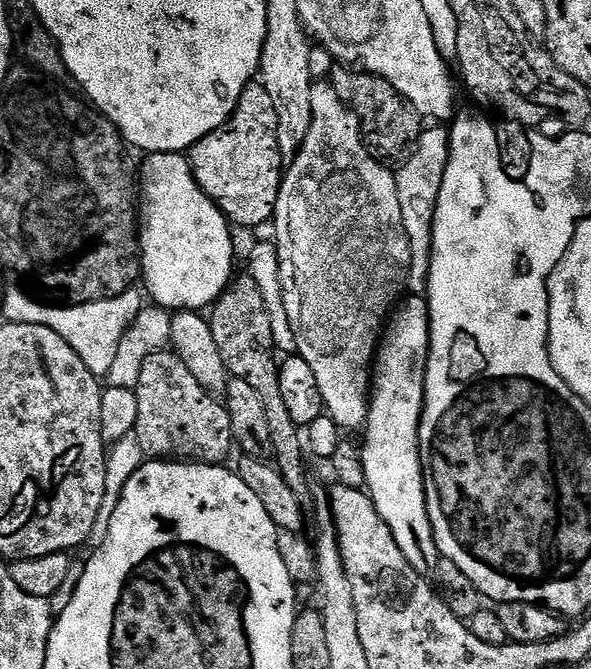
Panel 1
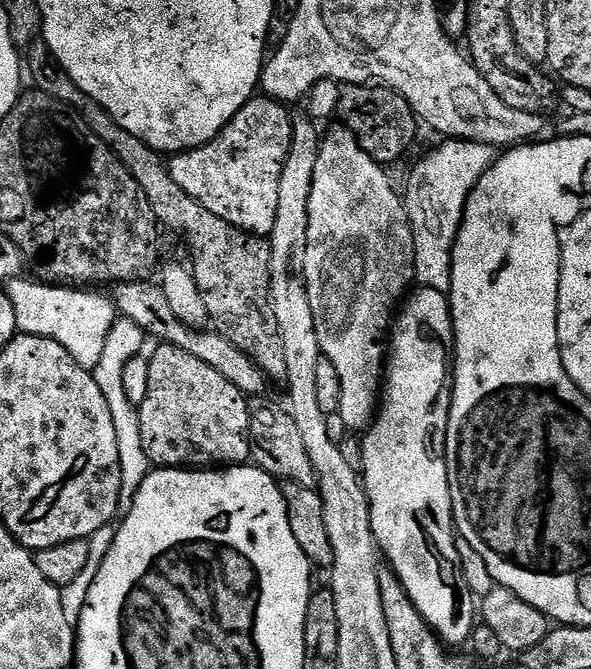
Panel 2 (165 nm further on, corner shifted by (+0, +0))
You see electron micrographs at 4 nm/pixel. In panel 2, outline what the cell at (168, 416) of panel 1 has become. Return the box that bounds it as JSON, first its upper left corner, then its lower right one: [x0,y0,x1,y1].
[138,344,251,468]

